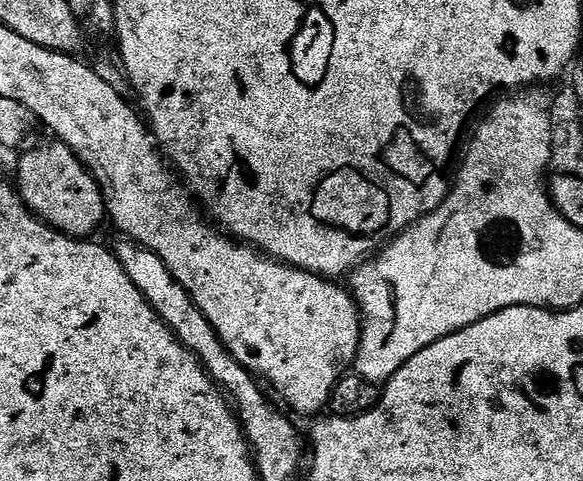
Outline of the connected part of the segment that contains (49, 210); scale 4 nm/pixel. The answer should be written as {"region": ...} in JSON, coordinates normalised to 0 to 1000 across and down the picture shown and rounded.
{"region":[[[84,291],[72,295],[67,304],[58,304],[53,312],[39,310],[31,322],[31,378],[27,393],[38,407],[38,420],[48,435],[62,447],[70,462],[87,470],[91,478],[99,478],[120,495],[137,495],[142,499],[161,491],[168,478],[168,468],[184,459],[182,418],[175,414],[175,393],[168,387],[161,364],[148,351],[148,341],[123,316],[108,295]]]}

